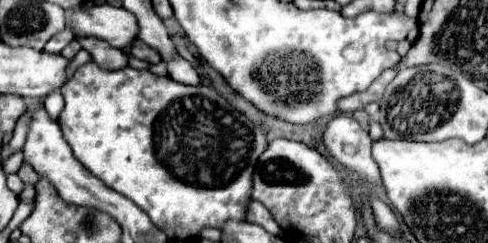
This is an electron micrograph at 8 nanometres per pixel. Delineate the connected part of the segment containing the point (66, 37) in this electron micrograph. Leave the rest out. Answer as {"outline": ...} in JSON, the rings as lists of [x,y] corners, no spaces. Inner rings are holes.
{"outline":[[[67,27],[67,29],[59,31],[57,35],[53,35],[53,37],[49,39],[49,43],[45,45],[43,51],[45,51],[45,53],[55,53],[55,55],[57,55],[57,53],[61,53],[61,49],[63,49],[67,43],[73,41],[73,37],[75,37],[73,31]]]}

